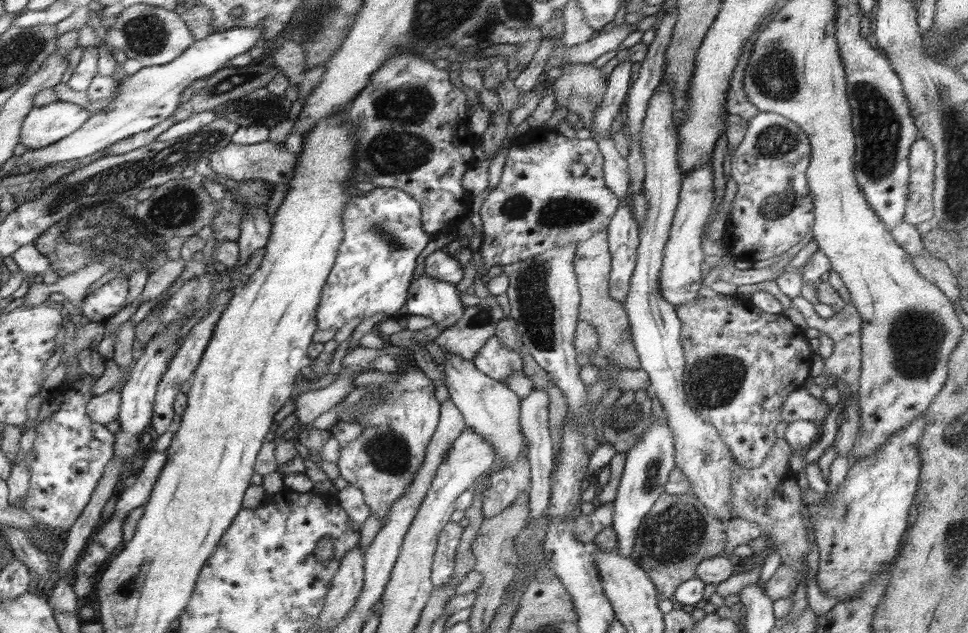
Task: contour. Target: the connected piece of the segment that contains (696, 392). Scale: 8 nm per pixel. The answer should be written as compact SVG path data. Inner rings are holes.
M707 298L704 306L696 304L695 299L687 300L684 304L679 304L675 307L678 318L681 320L681 346L685 355L685 371L683 381L685 382L684 390L686 402L690 408L700 413L704 419L710 421L718 430L722 440L730 447L731 453L740 466L744 468L758 468L762 462L766 460L772 445L776 442L776 433L774 429L780 422L783 421L782 413L780 412L782 404L786 397L795 390L800 390L805 387L807 379L810 377L810 370L813 360L813 351L810 348L809 339L804 335L804 331L795 326L784 313L770 314L756 308L751 300L726 300L726 298Z

